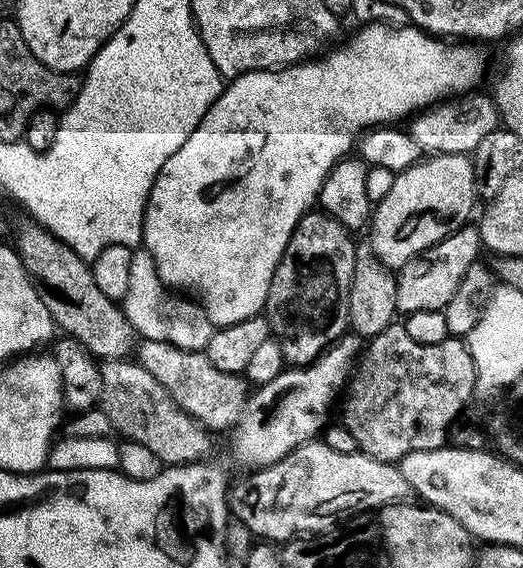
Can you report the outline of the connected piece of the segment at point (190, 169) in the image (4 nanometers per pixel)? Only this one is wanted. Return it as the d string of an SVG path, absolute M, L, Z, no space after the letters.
M365 22L360 27L361 29L346 44L338 43L330 47L324 53L325 57L322 55L320 58L310 58L299 64L290 64L287 68L244 72L242 76L232 77L224 85L221 96L203 114L202 121L191 132L187 142L172 154L167 162L163 163L162 169L154 180L153 189L145 206L144 251L148 252L157 263L157 273L162 282L171 290L176 290L189 298L196 298L209 315L210 322L215 326L228 326L250 320L252 316L258 315L264 309L273 275L291 234L305 219L310 209L318 203L321 187L330 170L354 151L362 133L374 126L396 125L404 116L412 117L418 110L428 110L446 98L457 98L482 87L480 84L485 76L485 56L477 49L480 47L476 43L450 42L445 38L430 36L429 33L412 26Z

